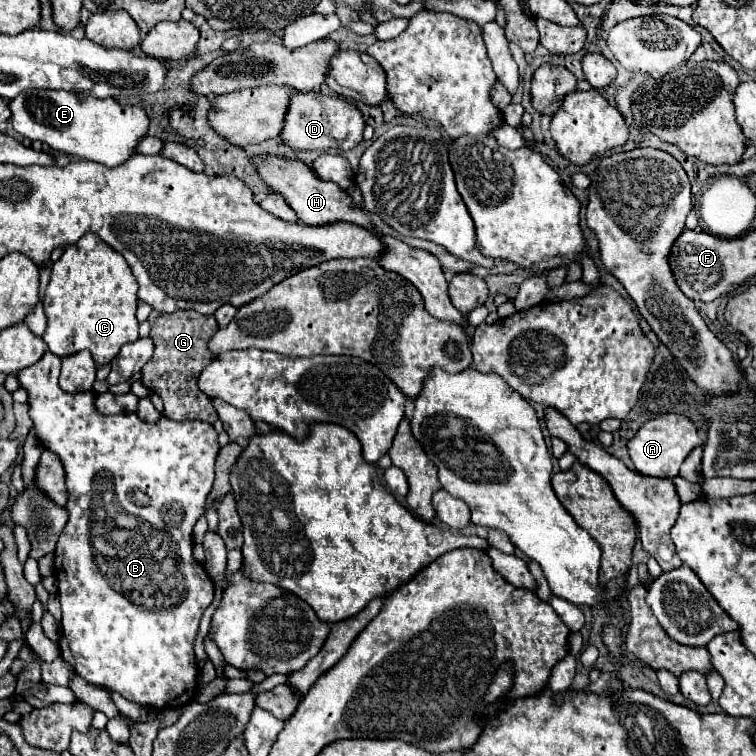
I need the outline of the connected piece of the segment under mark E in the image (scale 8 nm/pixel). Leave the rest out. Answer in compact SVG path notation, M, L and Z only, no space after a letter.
M25 90L9 102L9 108L13 114L11 124L21 136L109 168L127 162L149 126L149 118L141 106L127 106L113 98L95 98L89 94L67 94L65 90Z

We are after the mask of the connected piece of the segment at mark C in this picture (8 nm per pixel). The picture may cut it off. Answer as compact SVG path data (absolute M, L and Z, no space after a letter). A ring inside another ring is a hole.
M91 232L75 244L69 244L53 264L43 308L47 316L43 340L47 348L61 358L89 350L97 364L109 364L123 344L139 338L135 276L125 258Z

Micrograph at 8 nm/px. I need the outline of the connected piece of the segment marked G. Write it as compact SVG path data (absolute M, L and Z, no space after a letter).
M153 310L149 314L151 340L155 344L155 354L147 366L141 370L141 382L153 394L157 394L165 404L165 416L169 420L203 420L213 424L217 412L213 400L199 390L197 380L205 366L215 360L215 354L209 350L209 340L217 332L217 320L213 316L203 316L195 310L179 310L173 314L163 314Z

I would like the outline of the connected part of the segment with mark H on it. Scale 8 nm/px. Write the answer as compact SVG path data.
M275 154L251 156L251 162L255 164L261 182L271 192L281 194L285 198L285 202L295 210L297 218L303 224L321 226L321 224L327 224L327 222L347 220L347 222L355 222L355 224L361 224L361 226L373 230L367 212L363 212L361 208L357 208L353 204L351 196L345 190L341 190L337 184L327 182L327 180L321 180L309 164L305 164L301 160L289 160L289 158L283 158L283 156L275 156Z

